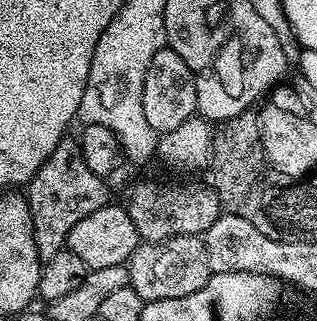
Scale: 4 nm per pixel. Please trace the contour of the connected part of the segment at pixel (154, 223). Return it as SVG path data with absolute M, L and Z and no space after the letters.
M156 179L138 180L128 191L126 206L130 213L130 221L134 221L134 229L138 229L141 240L146 243L158 243L179 235L203 236L222 214L220 198L216 196L215 190L205 183L159 183Z

